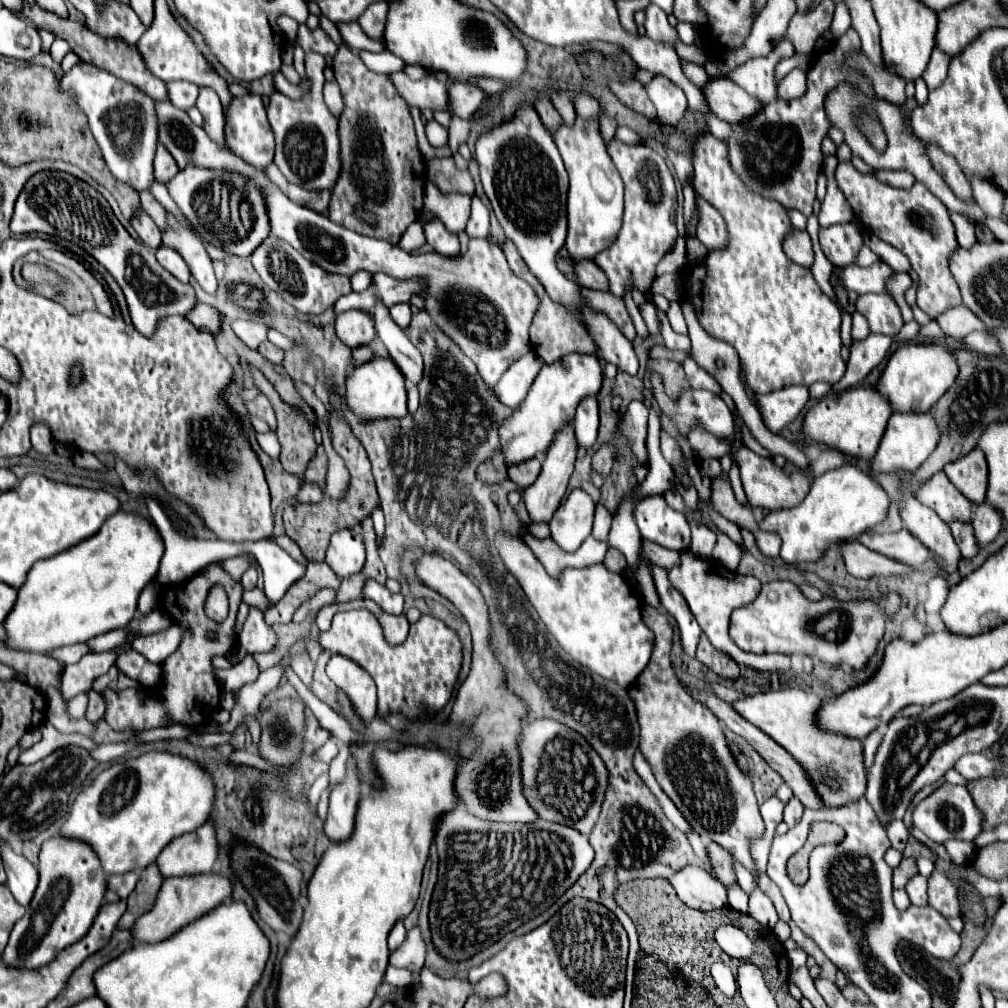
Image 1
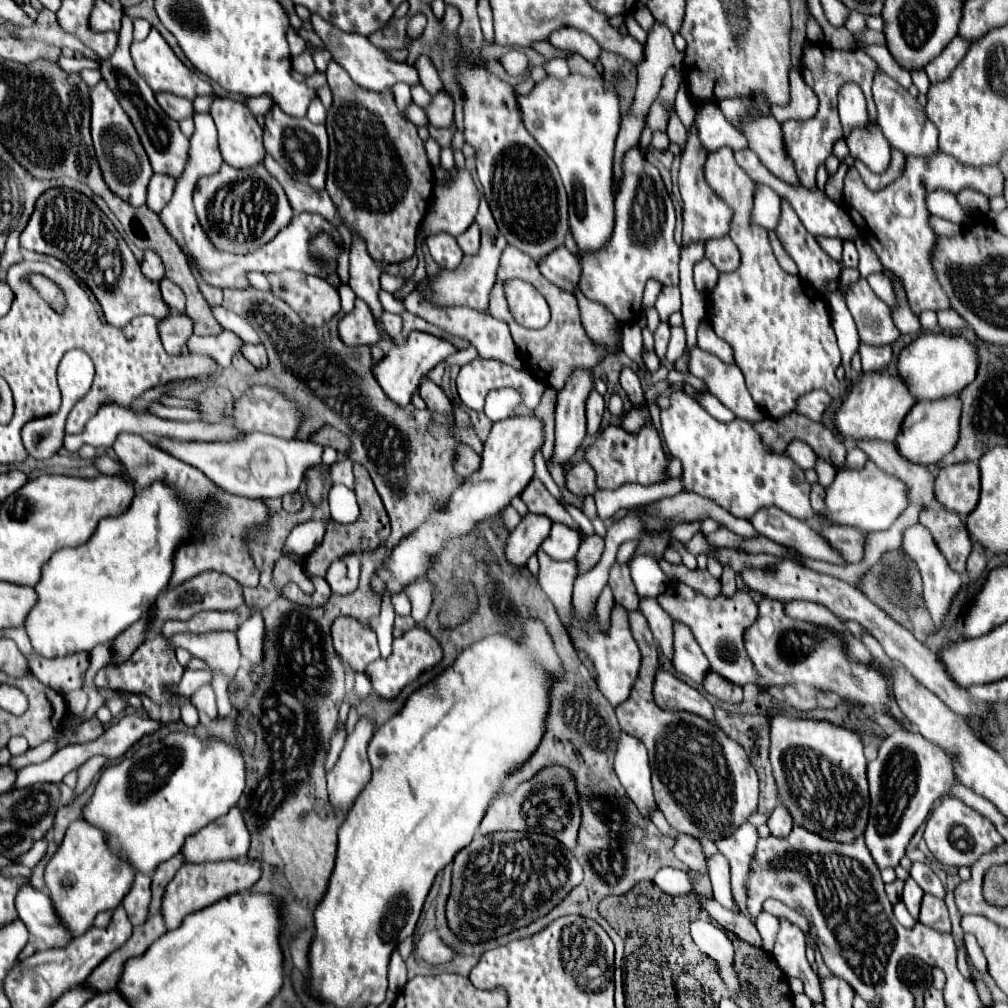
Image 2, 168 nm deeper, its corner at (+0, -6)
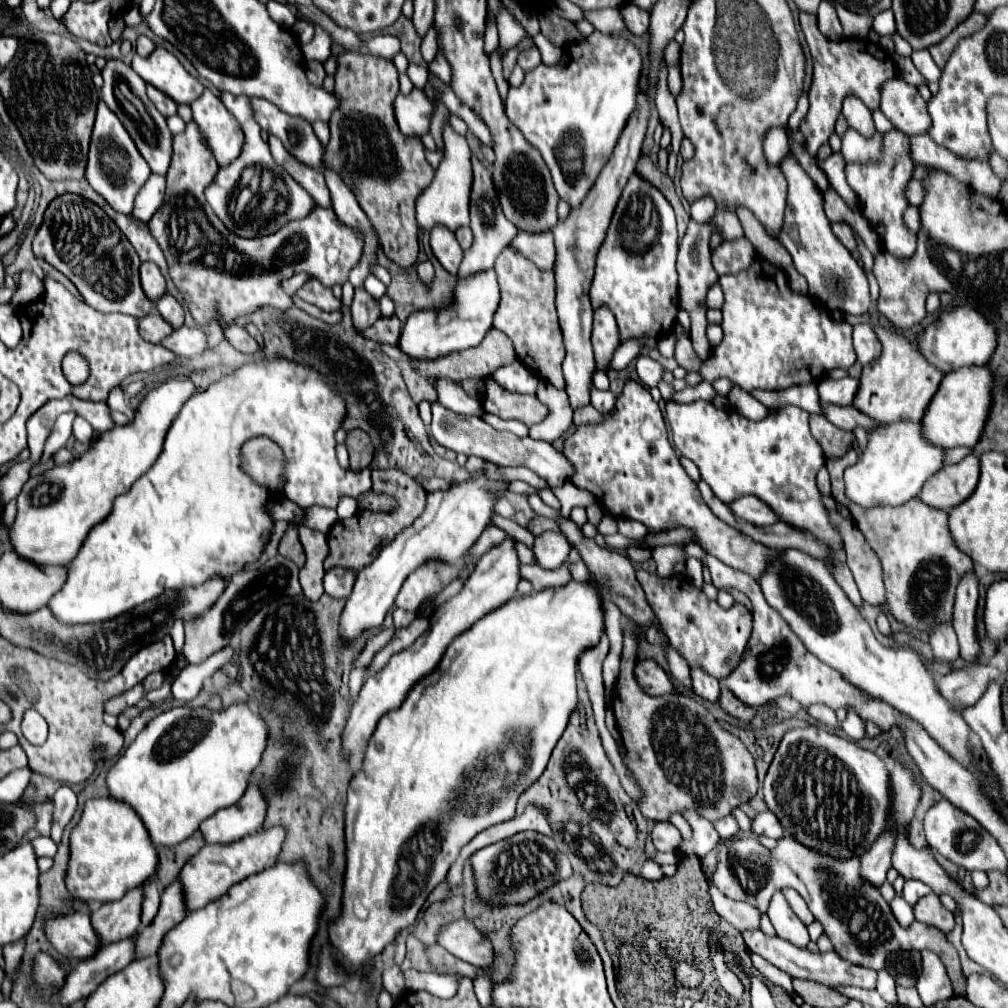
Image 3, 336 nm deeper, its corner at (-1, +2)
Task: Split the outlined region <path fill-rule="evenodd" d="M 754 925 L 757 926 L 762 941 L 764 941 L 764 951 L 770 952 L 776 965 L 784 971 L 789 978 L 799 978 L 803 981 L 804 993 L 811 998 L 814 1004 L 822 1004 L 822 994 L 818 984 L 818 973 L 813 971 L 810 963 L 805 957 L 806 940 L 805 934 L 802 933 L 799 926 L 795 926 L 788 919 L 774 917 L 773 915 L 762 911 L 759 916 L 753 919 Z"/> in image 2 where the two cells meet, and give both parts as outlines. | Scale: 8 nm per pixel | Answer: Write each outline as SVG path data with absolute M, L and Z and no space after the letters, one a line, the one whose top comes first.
M762 911L759 916L753 919L754 925L757 926L762 941L764 941L764 951L770 952L775 945L775 938L779 932L778 917Z
M778 918L779 932L775 938L775 945L770 951L776 965L789 978L799 978L803 981L804 993L814 1004L822 1004L822 994L818 984L818 973L813 971L805 957L806 940L799 926L795 926L788 919Z

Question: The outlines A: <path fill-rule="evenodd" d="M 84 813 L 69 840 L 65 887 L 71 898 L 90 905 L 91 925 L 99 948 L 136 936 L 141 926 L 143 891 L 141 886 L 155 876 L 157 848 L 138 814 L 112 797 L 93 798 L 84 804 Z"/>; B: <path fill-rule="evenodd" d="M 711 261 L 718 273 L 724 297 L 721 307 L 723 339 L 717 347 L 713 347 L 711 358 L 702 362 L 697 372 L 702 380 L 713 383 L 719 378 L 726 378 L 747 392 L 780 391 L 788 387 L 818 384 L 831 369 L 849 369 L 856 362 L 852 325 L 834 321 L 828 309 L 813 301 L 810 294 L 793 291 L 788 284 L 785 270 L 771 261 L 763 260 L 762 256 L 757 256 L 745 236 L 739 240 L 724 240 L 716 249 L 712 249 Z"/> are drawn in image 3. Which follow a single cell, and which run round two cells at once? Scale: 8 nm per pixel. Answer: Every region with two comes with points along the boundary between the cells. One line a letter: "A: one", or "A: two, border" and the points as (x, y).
A: two, border (140, 886), (129, 889), (114, 900), (103, 903), (96, 902), (92, 905)
B: two, border (756, 255), (748, 267), (734, 273), (726, 273), (719, 276)

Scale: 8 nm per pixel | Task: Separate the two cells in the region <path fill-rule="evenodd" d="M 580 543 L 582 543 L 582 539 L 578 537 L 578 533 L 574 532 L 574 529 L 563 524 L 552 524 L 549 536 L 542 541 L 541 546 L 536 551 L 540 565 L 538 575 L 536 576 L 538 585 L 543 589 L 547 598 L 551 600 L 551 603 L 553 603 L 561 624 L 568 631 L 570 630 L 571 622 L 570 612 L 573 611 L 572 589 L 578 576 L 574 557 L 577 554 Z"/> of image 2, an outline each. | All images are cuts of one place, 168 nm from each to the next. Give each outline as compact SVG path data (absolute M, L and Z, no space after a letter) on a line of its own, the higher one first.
M552 524L549 536L541 543L541 549L553 561L566 562L574 560L582 539L574 529L563 524Z
M541 547L536 551L536 556L540 565L536 576L538 585L553 603L561 624L569 631L570 612L573 611L572 589L578 576L576 562L574 560L553 561Z

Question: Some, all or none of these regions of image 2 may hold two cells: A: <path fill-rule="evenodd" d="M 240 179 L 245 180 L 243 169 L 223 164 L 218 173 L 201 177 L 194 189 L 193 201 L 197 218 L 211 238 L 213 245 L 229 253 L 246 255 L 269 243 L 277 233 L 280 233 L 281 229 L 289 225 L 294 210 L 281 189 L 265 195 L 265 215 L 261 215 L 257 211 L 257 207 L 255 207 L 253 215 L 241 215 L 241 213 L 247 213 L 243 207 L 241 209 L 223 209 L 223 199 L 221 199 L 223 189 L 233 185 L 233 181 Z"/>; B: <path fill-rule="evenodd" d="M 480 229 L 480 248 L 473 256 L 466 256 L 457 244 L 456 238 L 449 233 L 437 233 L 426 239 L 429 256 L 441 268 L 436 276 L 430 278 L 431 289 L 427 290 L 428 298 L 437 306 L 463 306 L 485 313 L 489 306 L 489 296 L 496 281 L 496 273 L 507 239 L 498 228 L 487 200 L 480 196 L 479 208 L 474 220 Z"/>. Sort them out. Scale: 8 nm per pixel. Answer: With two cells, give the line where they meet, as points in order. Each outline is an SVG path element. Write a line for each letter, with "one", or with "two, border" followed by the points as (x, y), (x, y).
A: one
B: two, border (465, 255), (455, 268), (441, 270)

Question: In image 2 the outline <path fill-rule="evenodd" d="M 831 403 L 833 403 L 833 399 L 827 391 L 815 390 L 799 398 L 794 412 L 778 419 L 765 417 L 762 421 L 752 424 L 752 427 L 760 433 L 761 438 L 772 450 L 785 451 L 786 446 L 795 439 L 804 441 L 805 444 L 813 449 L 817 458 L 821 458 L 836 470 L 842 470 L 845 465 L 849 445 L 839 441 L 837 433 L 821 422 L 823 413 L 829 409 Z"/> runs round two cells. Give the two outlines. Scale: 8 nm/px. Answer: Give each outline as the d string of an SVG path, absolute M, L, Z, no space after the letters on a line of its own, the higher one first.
M815 390L799 398L795 411L808 416L812 421L821 422L823 413L829 409L831 403L833 399L827 391Z
M794 411L778 419L765 417L762 421L752 424L752 427L760 433L761 438L772 450L785 451L786 446L797 439L809 445L815 452L815 455L817 455L817 458L821 458L823 461L833 466L834 469L842 470L845 465L849 445L839 441L839 439L837 439L837 433L832 431L827 425L822 424L822 422L812 421L808 416L803 416L799 412Z

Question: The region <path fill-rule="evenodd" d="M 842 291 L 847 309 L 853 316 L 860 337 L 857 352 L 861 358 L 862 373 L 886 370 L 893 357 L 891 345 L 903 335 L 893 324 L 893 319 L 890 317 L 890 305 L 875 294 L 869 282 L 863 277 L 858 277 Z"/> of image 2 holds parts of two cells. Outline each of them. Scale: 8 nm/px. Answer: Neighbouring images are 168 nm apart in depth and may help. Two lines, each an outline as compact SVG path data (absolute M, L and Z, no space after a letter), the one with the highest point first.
M858 277L842 289L856 327L860 342L870 345L892 345L903 334L898 332L890 317L890 305L875 294L869 282Z
M860 342L857 352L861 358L862 373L886 370L893 357L891 349L890 345L870 345Z

